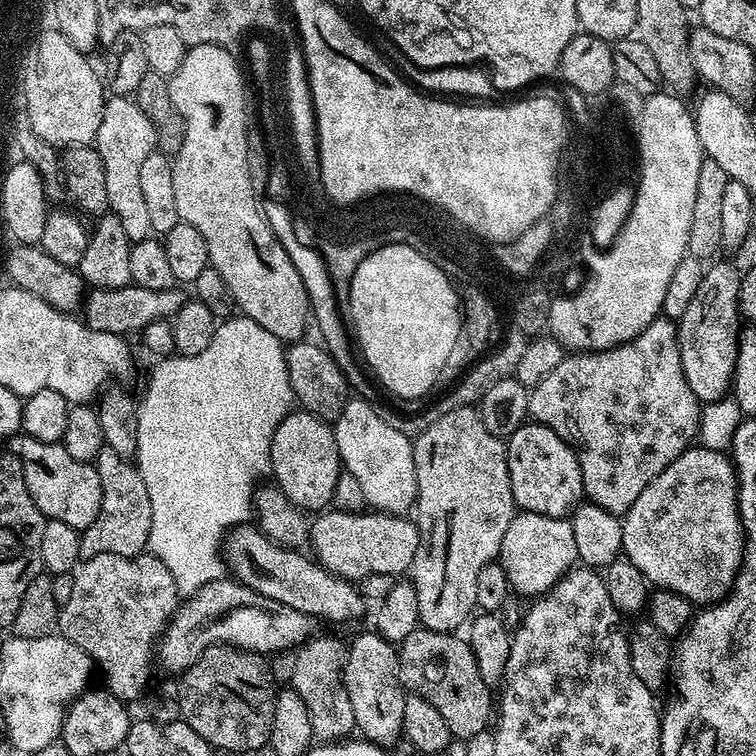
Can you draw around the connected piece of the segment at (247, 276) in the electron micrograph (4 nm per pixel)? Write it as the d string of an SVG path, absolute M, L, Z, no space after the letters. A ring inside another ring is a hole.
M222 44L191 45L188 53L182 58L182 66L178 66L178 70L170 78L168 86L170 98L173 106L177 108L178 114L182 116L185 128L185 138L182 146L177 150L172 160L174 198L178 205L178 214L181 221L194 226L194 230L198 230L202 234L202 238L206 242L209 265L214 270L218 270L218 274L222 274L222 282L226 282L226 286L230 290L233 305L243 315L250 317L254 322L258 322L258 326L262 326L262 330L270 330L270 334L274 334L274 338L278 338L281 342L295 342L305 339L307 332L304 331L307 330L308 326L310 328L310 309L306 287L302 284L302 278L295 270L290 255L286 254L286 250L279 244L278 238L271 232L271 228L261 212L261 205L258 203L258 199L256 200L256 192L252 189L252 172L248 169L248 104L244 101L244 76L240 73L235 58L228 51L229 49Z

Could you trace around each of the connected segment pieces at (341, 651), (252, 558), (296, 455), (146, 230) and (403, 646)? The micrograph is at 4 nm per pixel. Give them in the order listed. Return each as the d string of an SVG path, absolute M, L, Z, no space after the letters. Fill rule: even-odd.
M313 635L299 645L296 652L296 665L291 687L306 702L306 714L310 714L312 735L320 742L343 742L353 735L356 723L354 722L354 709L350 706L350 698L346 694L344 685L344 657L346 655L345 641L340 641L336 636Z
M252 522L237 524L228 530L222 541L222 555L227 571L245 588L253 588L260 596L270 598L274 602L282 602L282 606L290 606L307 616L319 620L334 620L344 624L347 620L356 620L364 612L366 601L360 595L360 589L353 581L342 578L330 570L326 570L311 555L294 548L285 548L274 543L259 526Z
M289 412L274 430L268 458L271 479L282 490L282 494L286 494L291 504L312 514L319 513L332 504L334 486L338 486L342 465L333 425L329 421L321 420L312 412Z
M114 95L105 99L102 126L98 126L94 147L102 158L102 170L106 170L108 211L122 221L122 230L126 230L126 238L133 242L149 239L153 230L142 195L141 171L143 160L157 151L157 135L154 126L145 114L142 114L134 99Z
M419 627L406 634L398 646L400 658L400 683L413 696L426 698L450 726L457 741L467 742L472 736L485 731L494 716L494 696L490 686L482 682L478 674L478 662L474 662L472 648L467 639L450 632L435 632Z

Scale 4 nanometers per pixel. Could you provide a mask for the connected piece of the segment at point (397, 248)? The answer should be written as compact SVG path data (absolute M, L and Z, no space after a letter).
M388 244L374 249L358 266L352 278L349 290L352 307L350 324L353 329L356 327L354 340L357 345L360 343L359 355L362 360L364 355L363 363L368 368L372 367L371 375L404 400L416 400L426 395L432 387L437 387L442 366L446 366L446 358L450 358L450 350L454 350L454 342L460 333L462 300L458 292L452 289L451 282L450 276L434 266L430 258L402 244Z

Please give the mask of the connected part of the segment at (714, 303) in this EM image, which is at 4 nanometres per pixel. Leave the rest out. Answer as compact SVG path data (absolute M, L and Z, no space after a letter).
M728 262L711 263L704 271L702 283L682 318L677 321L676 337L682 370L701 403L723 399L731 389L737 358L740 315L737 302L740 273Z

